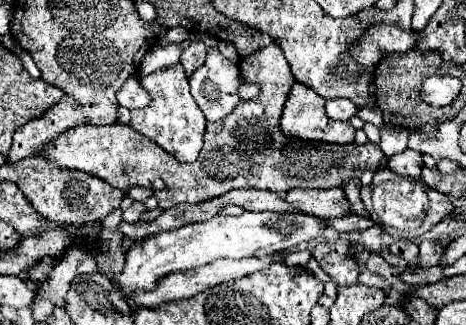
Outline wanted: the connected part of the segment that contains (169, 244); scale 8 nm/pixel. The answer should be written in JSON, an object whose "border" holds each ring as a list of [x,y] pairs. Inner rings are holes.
{"border":[[[243,211],[239,217],[213,217],[209,221],[203,223],[195,223],[195,225],[185,225],[181,229],[175,231],[167,231],[167,233],[159,233],[159,235],[151,235],[147,237],[147,241],[137,247],[133,245],[127,253],[125,259],[125,267],[123,273],[113,275],[111,279],[115,279],[115,283],[121,289],[123,297],[129,297],[135,293],[135,289],[155,289],[157,281],[163,279],[169,273],[175,271],[183,271],[183,269],[193,269],[193,267],[201,267],[207,265],[215,259],[243,259],[243,257],[267,257],[273,253],[283,253],[283,251],[291,251],[293,247],[297,247],[299,243],[317,239],[325,229],[325,219],[315,217],[315,215],[305,215],[305,213],[253,213],[253,211]]]}

